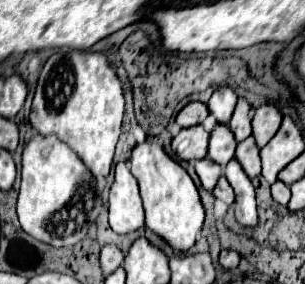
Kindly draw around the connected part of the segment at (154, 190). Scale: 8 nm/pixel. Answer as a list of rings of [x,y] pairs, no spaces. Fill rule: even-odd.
[[[149,135],[145,143],[137,143],[133,147],[129,163],[131,173],[137,177],[141,187],[147,229],[161,235],[173,249],[189,249],[195,243],[205,219],[205,209],[191,175]]]

